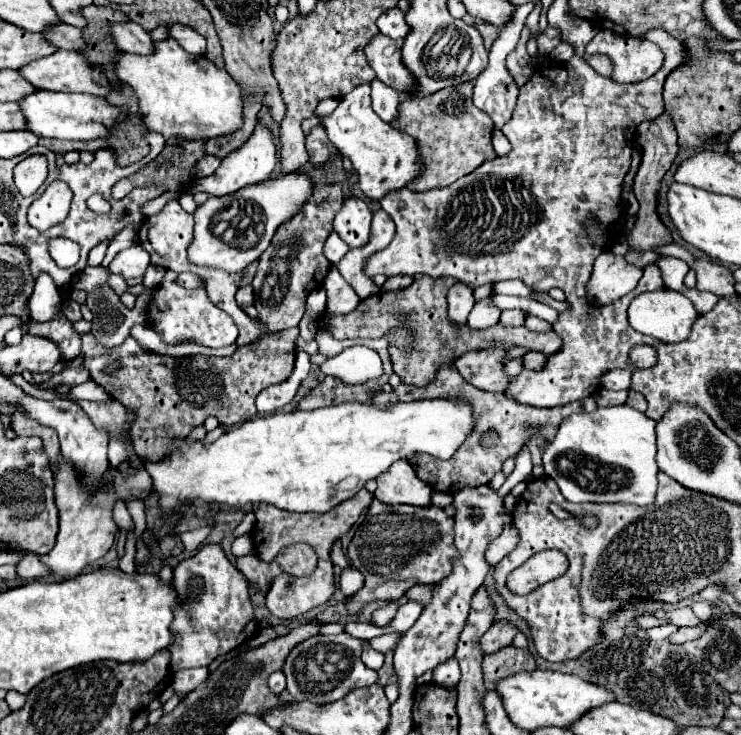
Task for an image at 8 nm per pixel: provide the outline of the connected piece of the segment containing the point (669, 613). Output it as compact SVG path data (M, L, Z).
M688 606L672 608L672 610L656 610L656 612L652 612L652 616L662 620L662 622L676 624L676 626L698 626L696 616L694 616L694 612Z

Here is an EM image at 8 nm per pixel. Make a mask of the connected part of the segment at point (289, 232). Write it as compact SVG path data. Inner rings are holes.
M338 184L314 188L312 196L306 200L300 212L276 230L268 250L260 256L260 266L252 288L256 296L254 302L258 318L266 324L270 332L280 332L288 326L298 326L304 314L306 296L322 284L326 272L330 270L330 262L324 258L322 248L328 238L328 232L332 230L332 218L338 214L342 202L344 196Z

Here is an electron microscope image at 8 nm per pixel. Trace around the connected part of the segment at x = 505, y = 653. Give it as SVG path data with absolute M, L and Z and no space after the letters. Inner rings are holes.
M506 646L496 654L486 654L482 660L482 670L484 670L486 690L492 690L494 682L508 674L514 674L520 670L536 670L536 662L528 648Z

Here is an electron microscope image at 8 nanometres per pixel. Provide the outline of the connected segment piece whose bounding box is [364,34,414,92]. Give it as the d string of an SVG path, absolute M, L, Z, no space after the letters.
M376 34L376 38L372 38L372 42L368 42L368 46L364 48L364 54L372 70L376 72L378 80L396 88L398 92L404 90L408 92L414 80L412 74L402 64L400 48L402 48L402 40L392 40L384 34Z

